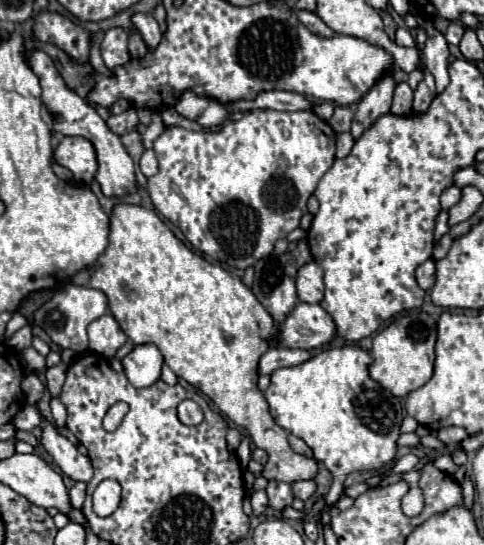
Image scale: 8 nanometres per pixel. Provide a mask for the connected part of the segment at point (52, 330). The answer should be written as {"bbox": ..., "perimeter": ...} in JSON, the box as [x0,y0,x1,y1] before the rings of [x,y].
{"bbox":[34,285,108,353],"perimeter":[[[66,285],[36,311],[34,319],[36,319],[36,325],[40,325],[56,345],[64,349],[68,347],[76,353],[84,353],[88,351],[86,327],[94,319],[102,317],[106,311],[108,311],[108,299],[106,295],[102,295],[102,291],[92,289],[92,287],[82,287],[82,285]]]}

